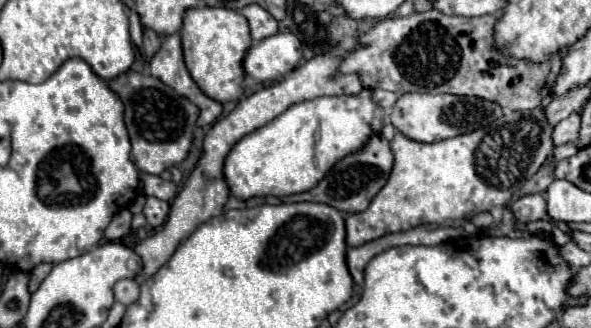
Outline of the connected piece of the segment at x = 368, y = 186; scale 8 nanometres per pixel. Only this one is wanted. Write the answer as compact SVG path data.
M381 135L369 137L369 141L359 149L357 153L349 153L343 159L339 159L325 179L321 179L313 189L297 195L289 195L283 199L283 203L293 203L293 201L317 201L317 203L327 203L339 211L345 213L359 213L365 211L371 199L377 195L377 191L385 185L389 171L393 167L393 155L389 149L389 141L383 139Z

